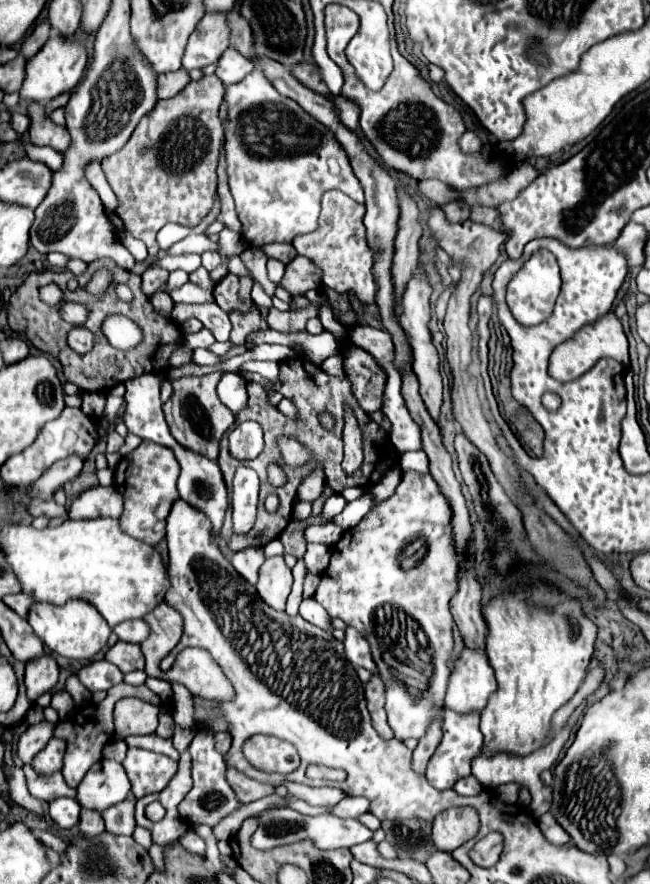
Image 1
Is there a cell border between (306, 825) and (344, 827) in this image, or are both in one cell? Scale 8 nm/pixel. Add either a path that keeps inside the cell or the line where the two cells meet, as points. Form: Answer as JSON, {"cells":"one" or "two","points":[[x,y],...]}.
{"cells":"one","points":[[325,826]]}

